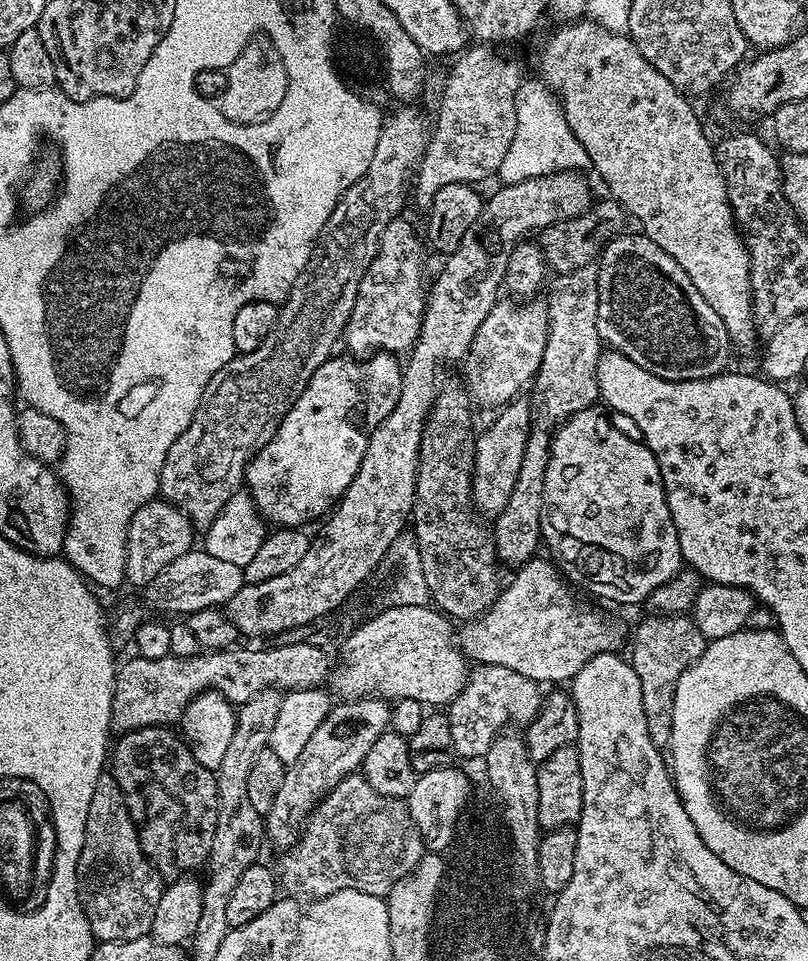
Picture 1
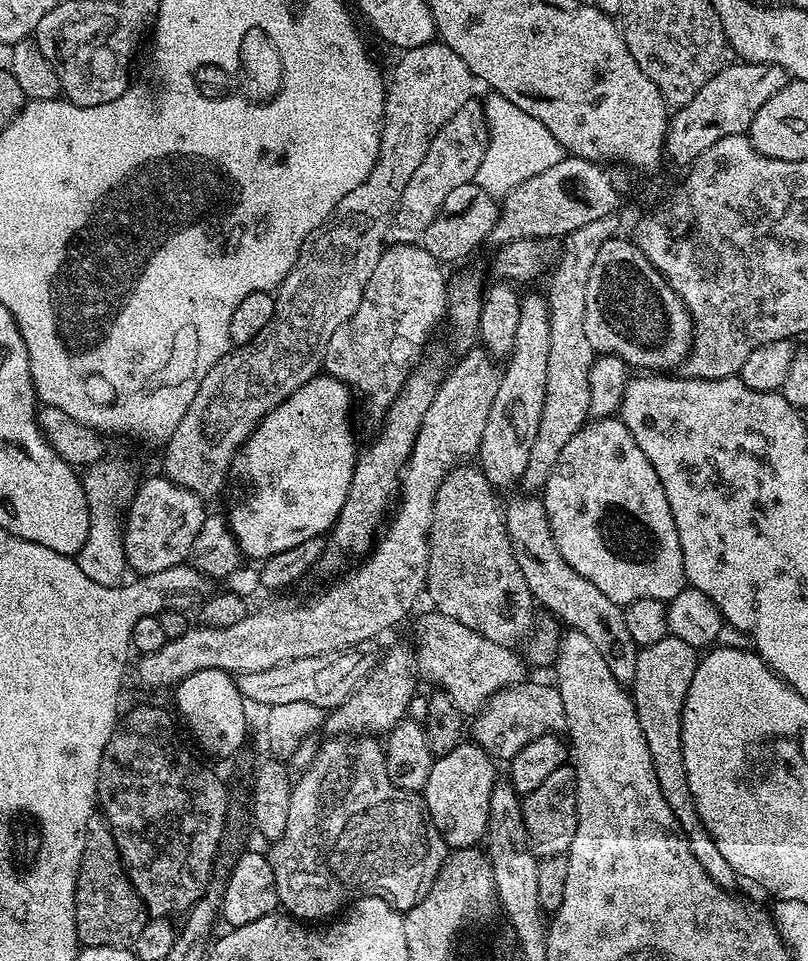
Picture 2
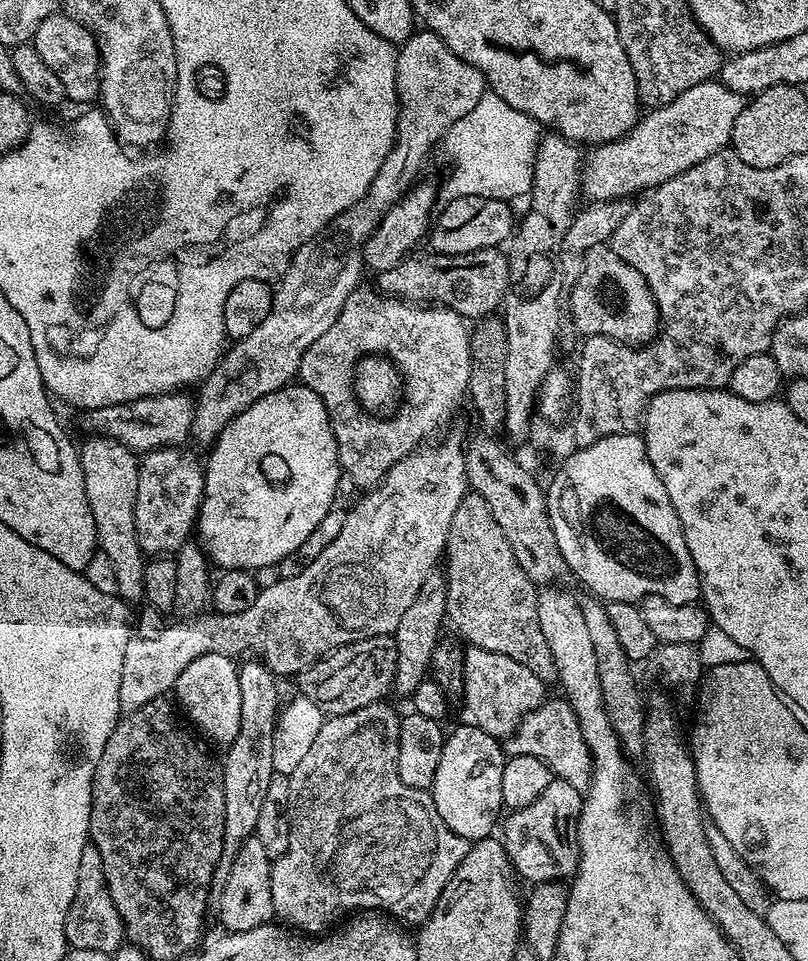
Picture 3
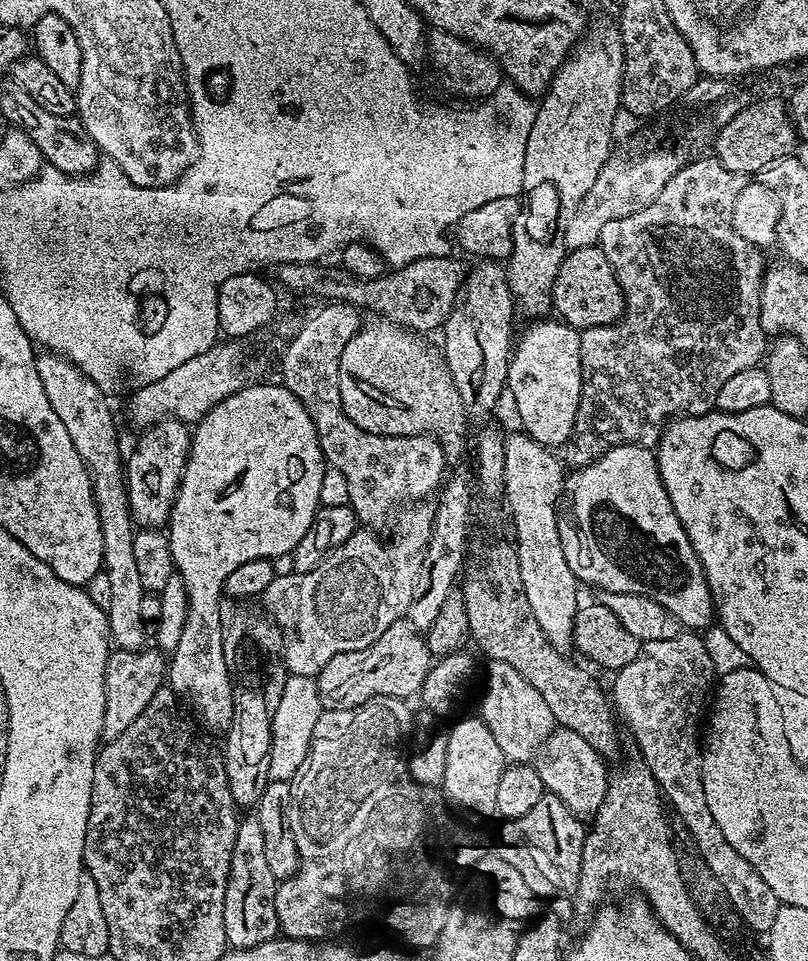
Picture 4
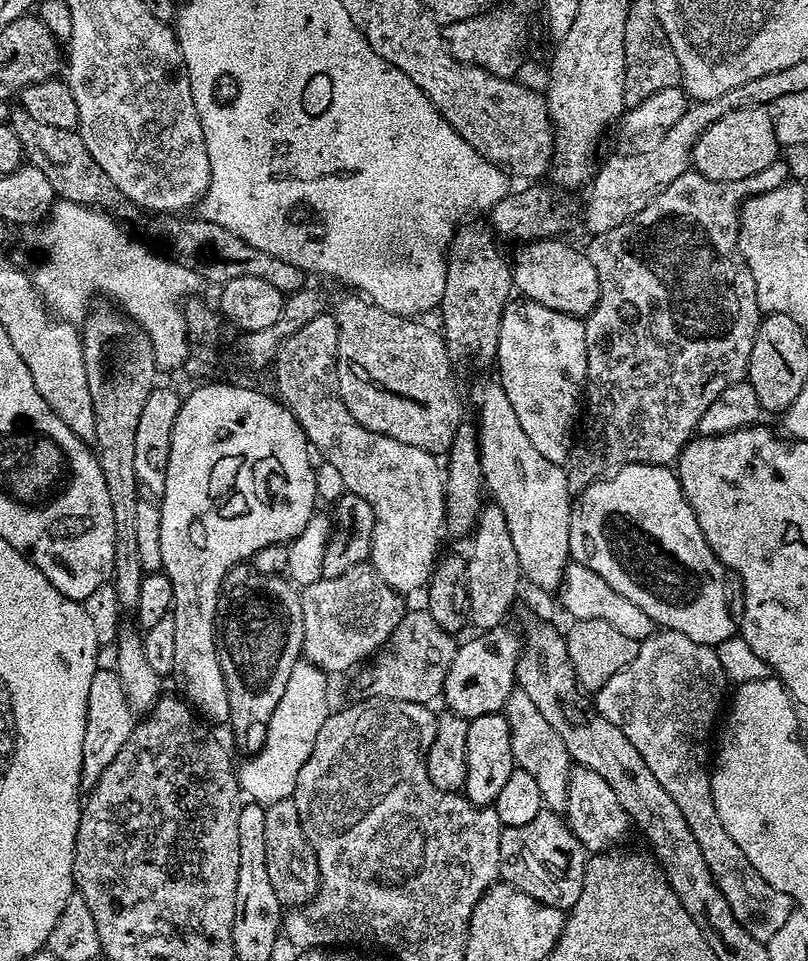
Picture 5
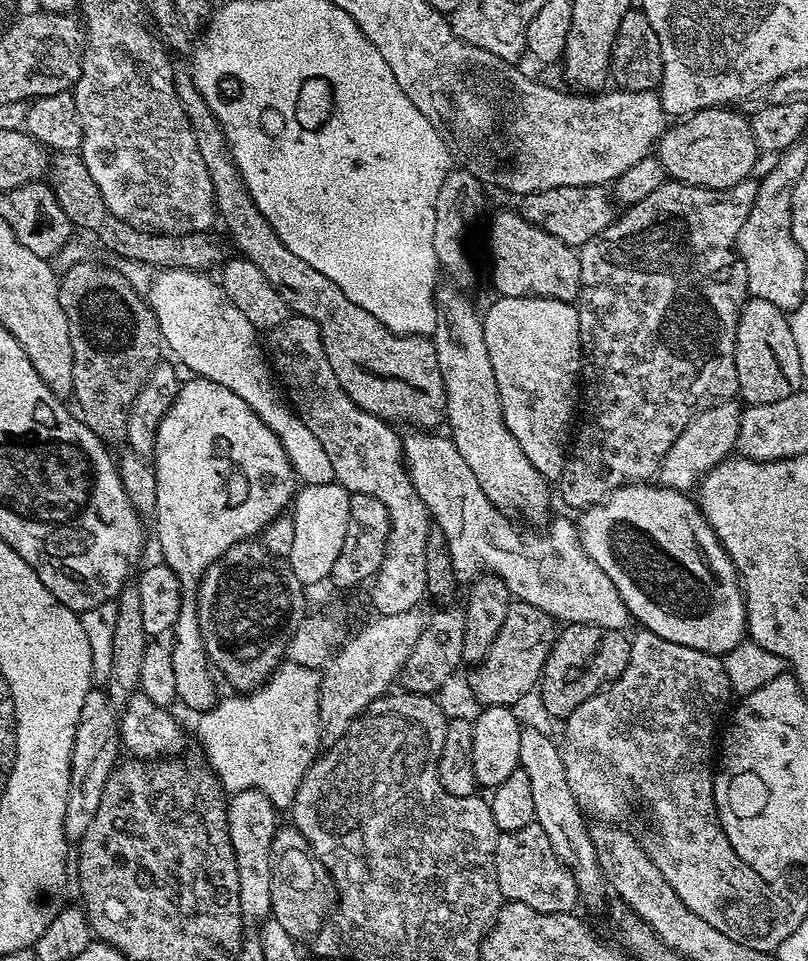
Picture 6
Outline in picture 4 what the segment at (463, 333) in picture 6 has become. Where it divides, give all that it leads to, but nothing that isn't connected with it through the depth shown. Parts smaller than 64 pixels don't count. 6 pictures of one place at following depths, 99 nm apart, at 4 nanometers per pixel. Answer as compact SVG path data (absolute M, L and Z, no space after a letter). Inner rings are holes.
M516 430L504 441L506 474L504 495L510 511L510 520L516 527L514 547L518 558L518 570L522 574L522 586L542 634L554 647L568 650L573 647L572 631L576 621L576 588L578 581L566 554L562 554L562 538L558 530L558 505L564 495L566 468L561 457L551 448L546 448L523 431Z

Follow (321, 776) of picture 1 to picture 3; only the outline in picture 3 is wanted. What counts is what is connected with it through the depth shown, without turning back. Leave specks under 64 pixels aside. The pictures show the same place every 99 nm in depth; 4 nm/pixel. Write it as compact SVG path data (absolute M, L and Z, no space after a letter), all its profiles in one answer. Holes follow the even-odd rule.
M434 570L426 574L426 582L422 582L422 590L418 590L418 598L410 602L406 614L402 614L402 622L398 622L394 633L396 641L396 679L394 692L404 698L411 697L412 691L429 675L432 666L432 655L441 639L440 627L446 624L446 578L443 571Z

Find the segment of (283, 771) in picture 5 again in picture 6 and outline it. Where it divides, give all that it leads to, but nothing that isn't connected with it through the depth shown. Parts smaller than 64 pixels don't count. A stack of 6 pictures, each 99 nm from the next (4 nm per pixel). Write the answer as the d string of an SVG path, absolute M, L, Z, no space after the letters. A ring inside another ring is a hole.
M285 662L255 692L229 695L229 700L221 699L209 712L199 713L197 720L200 721L196 724L196 732L200 735L200 744L204 747L205 754L208 755L206 764L219 778L225 793L253 788L266 794L266 798L270 798L270 802L278 810L291 809L298 794L298 786L302 786L302 778L322 752L320 677L321 673L317 669Z

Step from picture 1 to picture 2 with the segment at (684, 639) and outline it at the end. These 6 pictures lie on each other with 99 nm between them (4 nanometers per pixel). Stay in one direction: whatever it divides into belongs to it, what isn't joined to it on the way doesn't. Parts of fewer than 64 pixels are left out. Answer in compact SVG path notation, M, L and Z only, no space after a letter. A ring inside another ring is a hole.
M663 636L658 642L637 651L630 695L638 714L638 726L642 726L642 738L646 738L646 750L650 750L650 762L654 778L658 778L658 790L662 790L666 806L670 806L675 814L680 830L690 846L690 854L694 854L698 866L702 866L707 876L720 882L723 876L733 875L732 867L726 858L722 858L718 846L714 846L710 834L698 818L682 762L682 710L697 663L697 649L682 642L677 636Z

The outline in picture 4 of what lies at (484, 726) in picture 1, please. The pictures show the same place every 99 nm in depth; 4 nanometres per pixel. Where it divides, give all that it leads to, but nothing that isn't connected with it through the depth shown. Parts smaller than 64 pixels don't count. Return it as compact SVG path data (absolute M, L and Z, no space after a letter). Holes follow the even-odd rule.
M557 727L552 733L550 741L550 749L552 748L552 780L550 776L550 792L551 795L562 798L562 802L566 802L566 806L570 810L570 814L574 814L574 818L591 822L595 820L596 815L600 812L604 799L608 790L608 778L610 768L605 757L598 754L598 750L594 750L594 746L590 746L590 742L586 742L586 738L582 738L582 734L574 734L569 728Z

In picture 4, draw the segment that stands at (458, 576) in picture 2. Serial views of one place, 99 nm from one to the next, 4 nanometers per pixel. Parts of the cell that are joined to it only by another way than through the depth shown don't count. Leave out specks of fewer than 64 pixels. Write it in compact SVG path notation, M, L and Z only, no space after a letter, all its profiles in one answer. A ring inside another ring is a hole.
M511 543L494 544L485 552L484 564L470 568L463 573L462 591L475 647L480 647L489 661L501 660L514 666L542 694L559 727L582 734L600 756L611 758L620 748L620 736L616 733L618 720L609 693L605 689L603 692L590 673L567 660L567 655L542 634L542 626L538 626L538 618L534 618L534 610L526 602L515 547Z

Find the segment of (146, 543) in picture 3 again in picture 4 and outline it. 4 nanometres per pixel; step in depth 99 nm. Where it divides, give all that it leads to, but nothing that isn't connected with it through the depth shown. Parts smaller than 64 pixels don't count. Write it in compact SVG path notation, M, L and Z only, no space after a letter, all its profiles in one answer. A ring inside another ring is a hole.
M176 419L159 420L139 433L140 441L126 456L126 479L132 523L140 530L160 530L172 518L176 495L180 493L180 479L188 461L192 445L189 425Z

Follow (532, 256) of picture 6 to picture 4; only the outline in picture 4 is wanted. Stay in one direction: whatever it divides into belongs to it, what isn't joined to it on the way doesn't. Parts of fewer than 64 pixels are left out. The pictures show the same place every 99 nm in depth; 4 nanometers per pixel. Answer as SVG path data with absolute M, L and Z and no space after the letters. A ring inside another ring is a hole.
M599 246L573 248L565 255L558 278L554 278L552 307L563 323L577 330L614 324L623 317L624 295L618 286L616 271Z

